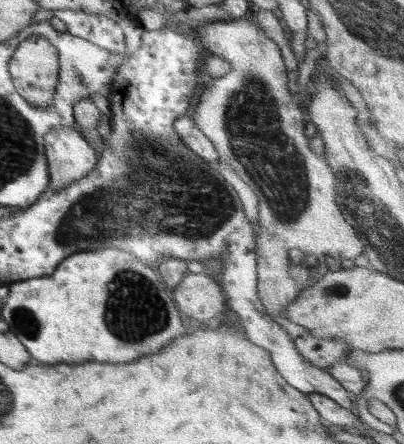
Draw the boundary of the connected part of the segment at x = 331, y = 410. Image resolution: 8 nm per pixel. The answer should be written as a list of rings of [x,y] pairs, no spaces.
[[[309,393],[307,399],[312,403],[316,412],[322,417],[325,423],[330,426],[356,427],[360,426],[358,414],[355,410],[350,410],[340,406],[335,400],[318,393]]]

